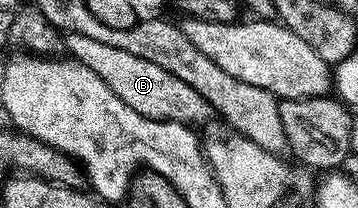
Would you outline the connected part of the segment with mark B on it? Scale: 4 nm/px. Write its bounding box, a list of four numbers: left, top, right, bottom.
[64,33,215,127]

